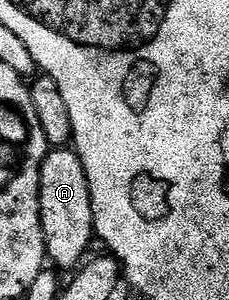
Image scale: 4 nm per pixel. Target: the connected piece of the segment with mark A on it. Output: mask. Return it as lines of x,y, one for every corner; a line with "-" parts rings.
51,148
40,171
40,215
46,240
46,256
62,269
74,271
83,264
90,240
95,240
92,199
84,163
80,163
73,148

